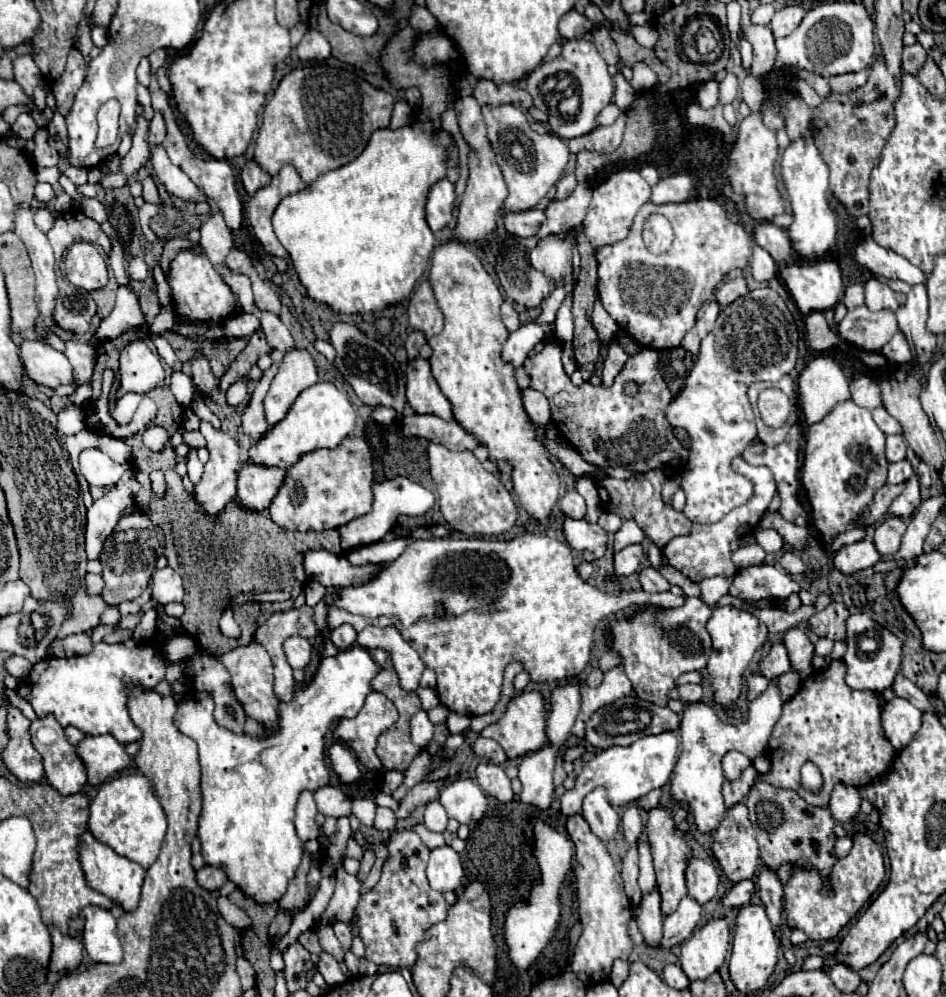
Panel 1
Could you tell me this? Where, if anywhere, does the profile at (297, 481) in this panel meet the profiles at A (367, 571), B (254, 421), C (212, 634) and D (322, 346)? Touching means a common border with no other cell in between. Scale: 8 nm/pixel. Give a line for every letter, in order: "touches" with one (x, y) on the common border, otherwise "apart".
A: apart
B: apart
C: touches (295, 530)
D: apart

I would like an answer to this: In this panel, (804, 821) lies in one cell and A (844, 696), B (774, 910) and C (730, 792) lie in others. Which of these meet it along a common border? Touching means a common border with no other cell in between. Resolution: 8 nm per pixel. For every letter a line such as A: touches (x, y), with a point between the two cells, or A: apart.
A: touches (794, 790)
B: touches (768, 866)
C: touches (751, 787)

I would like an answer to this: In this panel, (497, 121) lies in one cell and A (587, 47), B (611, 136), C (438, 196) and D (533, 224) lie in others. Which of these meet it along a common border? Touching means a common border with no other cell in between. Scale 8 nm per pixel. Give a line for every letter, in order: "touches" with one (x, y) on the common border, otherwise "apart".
A: touches (558, 136)
B: touches (568, 147)
C: apart
D: touches (524, 209)

